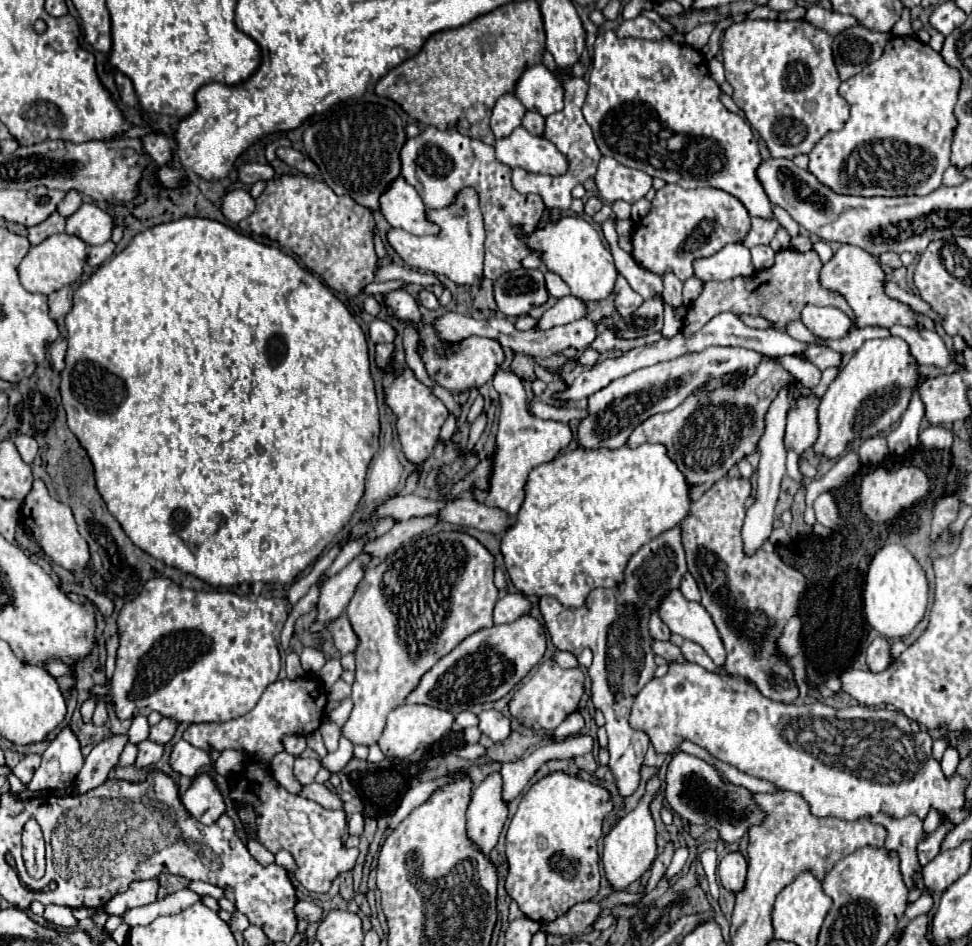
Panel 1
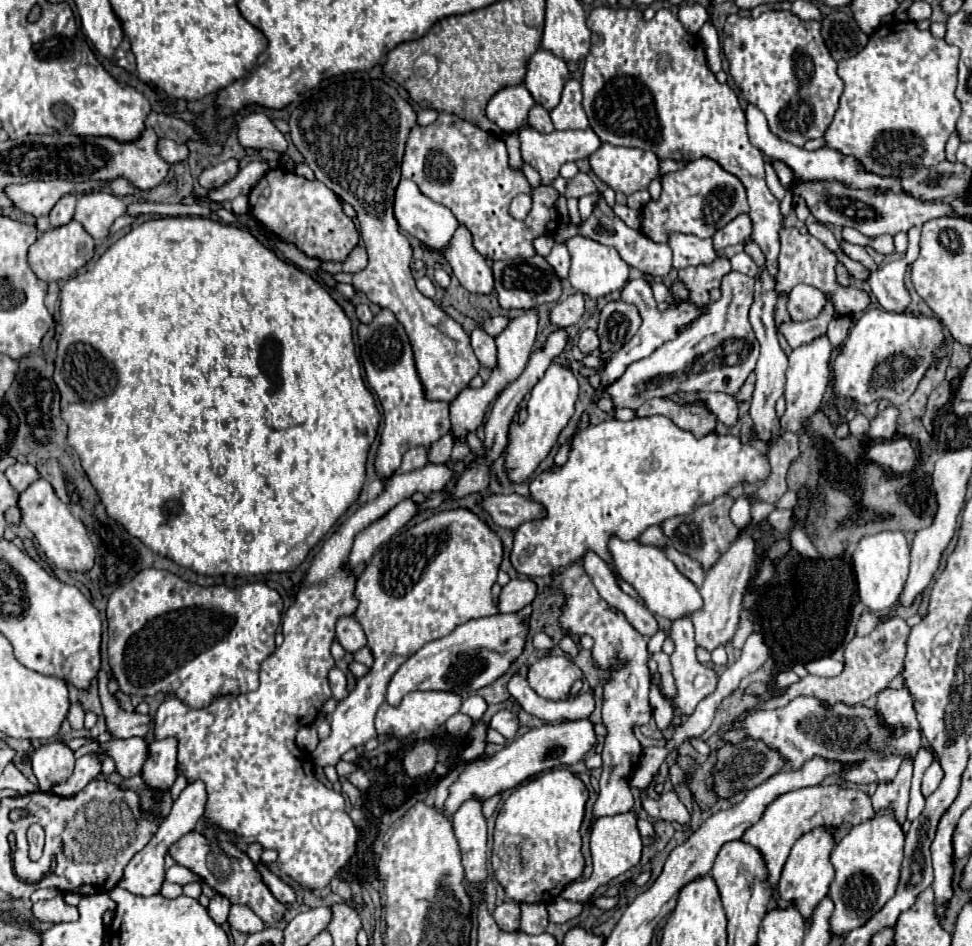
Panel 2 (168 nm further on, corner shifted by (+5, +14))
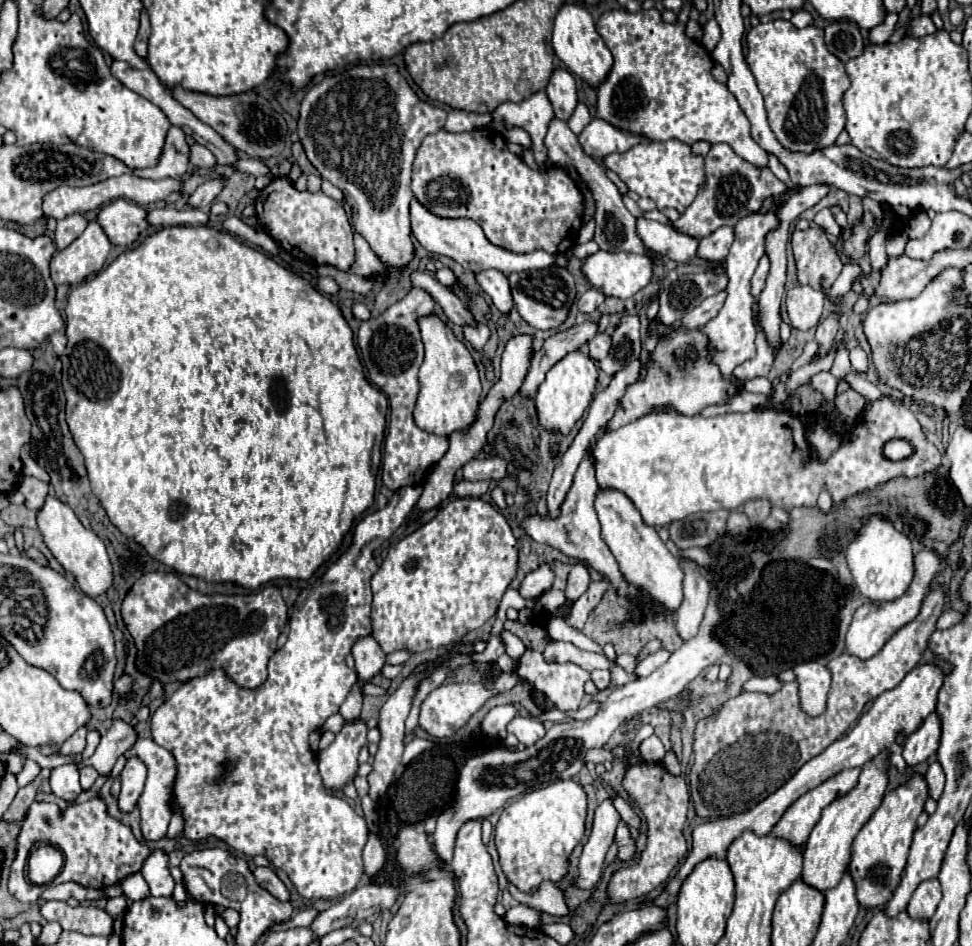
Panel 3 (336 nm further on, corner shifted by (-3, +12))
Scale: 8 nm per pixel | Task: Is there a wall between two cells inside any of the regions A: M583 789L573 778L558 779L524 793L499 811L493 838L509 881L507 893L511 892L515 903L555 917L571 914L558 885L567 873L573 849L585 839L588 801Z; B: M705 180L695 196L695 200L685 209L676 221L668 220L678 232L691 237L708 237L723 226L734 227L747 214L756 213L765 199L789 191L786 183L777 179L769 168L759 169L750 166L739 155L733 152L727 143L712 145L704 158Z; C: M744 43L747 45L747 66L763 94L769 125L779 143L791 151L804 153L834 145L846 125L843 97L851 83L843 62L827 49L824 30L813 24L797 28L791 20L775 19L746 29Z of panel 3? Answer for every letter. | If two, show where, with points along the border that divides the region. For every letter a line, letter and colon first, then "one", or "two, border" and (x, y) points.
A: two, border (509, 883), (526, 893), (533, 893), (544, 881), (550, 881), (557, 886)
B: one
C: one

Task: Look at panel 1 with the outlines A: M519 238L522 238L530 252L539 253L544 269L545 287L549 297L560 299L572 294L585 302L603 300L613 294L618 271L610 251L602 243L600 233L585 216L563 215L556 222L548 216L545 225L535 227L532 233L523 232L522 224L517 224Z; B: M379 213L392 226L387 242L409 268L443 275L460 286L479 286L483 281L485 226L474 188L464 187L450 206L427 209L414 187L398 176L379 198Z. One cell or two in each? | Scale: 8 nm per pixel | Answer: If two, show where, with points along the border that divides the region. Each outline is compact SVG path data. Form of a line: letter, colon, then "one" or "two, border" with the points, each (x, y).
A: two, border (544, 271), (554, 272), (571, 293)
B: two, border (427, 209), (424, 215), (438, 228), (436, 233), (417, 235), (398, 227), (392, 227)

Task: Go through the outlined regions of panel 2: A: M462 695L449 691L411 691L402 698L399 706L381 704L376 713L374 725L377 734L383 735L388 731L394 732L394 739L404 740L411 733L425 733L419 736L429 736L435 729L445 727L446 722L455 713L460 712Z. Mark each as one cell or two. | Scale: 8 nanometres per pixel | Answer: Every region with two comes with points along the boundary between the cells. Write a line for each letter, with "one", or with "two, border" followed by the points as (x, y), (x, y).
A: one

